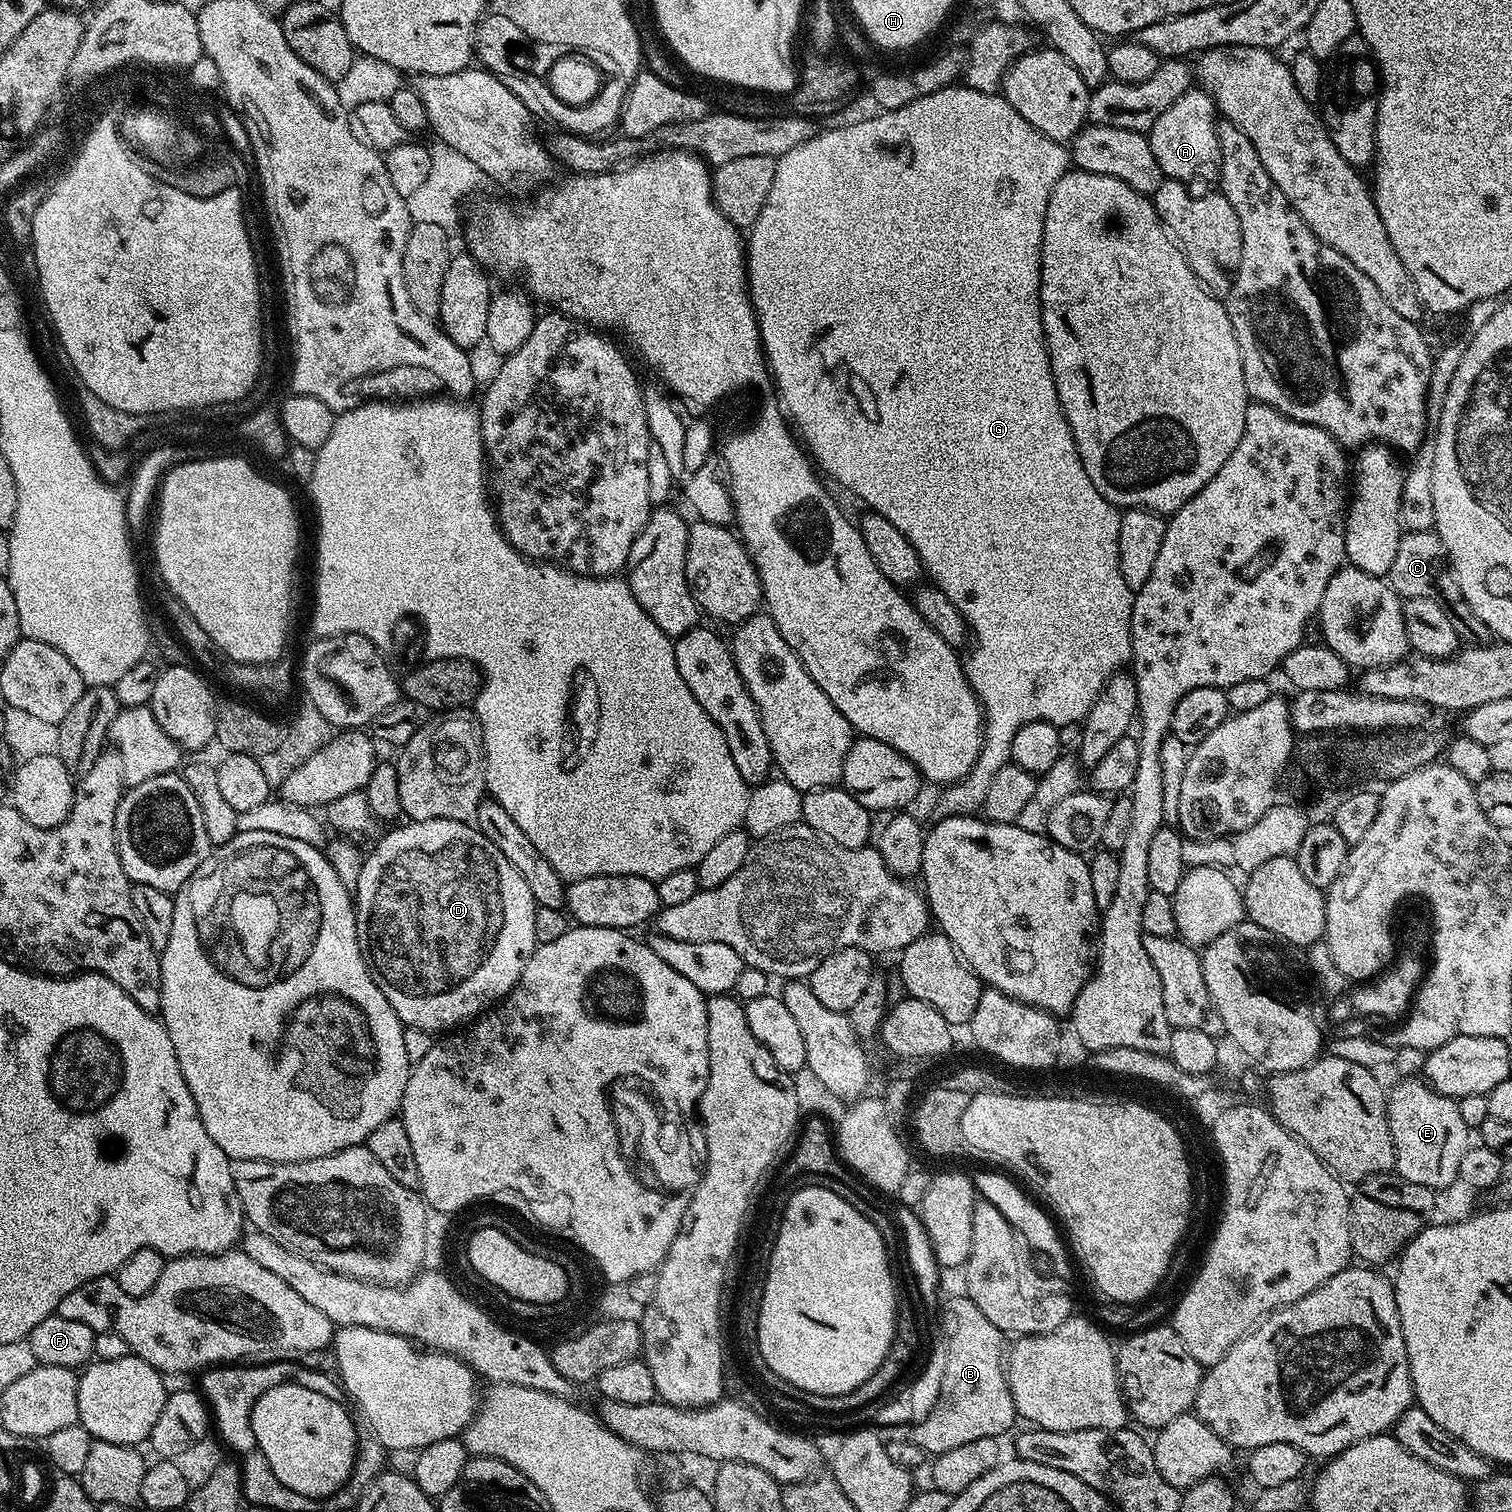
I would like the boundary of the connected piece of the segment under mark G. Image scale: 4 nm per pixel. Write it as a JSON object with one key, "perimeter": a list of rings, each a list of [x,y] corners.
{"perimeter":[[[949,86],[938,90],[934,94],[926,94],[918,97],[901,108],[889,108],[879,113],[881,116],[872,116],[869,120],[860,120],[857,124],[844,124],[841,128],[828,128],[817,131],[802,146],[794,146],[785,156],[776,160],[776,169],[780,171],[780,188],[770,186],[770,195],[788,196],[788,204],[796,204],[796,212],[788,212],[788,236],[772,236],[772,252],[764,252],[764,260],[772,260],[772,268],[780,268],[780,284],[756,284],[750,289],[752,306],[756,309],[756,321],[760,327],[760,342],[764,346],[764,358],[768,361],[771,369],[776,364],[804,364],[804,372],[782,372],[780,377],[774,381],[775,391],[778,393],[779,403],[783,411],[790,417],[791,423],[798,429],[799,435],[806,441],[807,451],[815,460],[821,473],[829,472],[844,488],[849,488],[858,499],[871,511],[882,514],[906,538],[910,538],[910,546],[920,556],[920,563],[927,579],[958,606],[962,618],[967,622],[970,629],[971,639],[976,639],[976,645],[967,649],[968,657],[963,657],[962,663],[964,673],[970,682],[970,686],[980,699],[980,707],[984,709],[984,744],[980,748],[978,758],[972,769],[964,775],[963,780],[957,780],[955,784],[947,785],[940,796],[941,817],[945,816],[971,816],[979,813],[984,807],[986,790],[990,790],[990,778],[1002,770],[1012,759],[1012,743],[1014,734],[1022,726],[1030,722],[1045,720],[1051,724],[1061,726],[1064,724],[1080,724],[1088,711],[1094,706],[1098,694],[1106,686],[1111,673],[1119,672],[1131,661],[1132,658],[1132,631],[1130,630],[1130,618],[1132,617],[1132,602],[1134,599],[1133,589],[1126,586],[1122,579],[1122,570],[1118,566],[1118,526],[1122,515],[1121,509],[1102,498],[1098,490],[1094,490],[1094,482],[1090,482],[1090,474],[1086,474],[1086,466],[1082,466],[1082,458],[1076,449],[1076,443],[1072,437],[1070,426],[1064,417],[1064,411],[1060,409],[1058,402],[1058,390],[1056,379],[1052,377],[1052,367],[1048,357],[1048,344],[1044,341],[1044,323],[1040,313],[1040,251],[1042,250],[1042,238],[1044,237],[1044,223],[1046,222],[1046,206],[1050,198],[1050,190],[1062,178],[1070,168],[1070,152],[1067,147],[1034,130],[1014,106],[1004,99],[1003,95],[996,92],[979,92],[967,86]]]}

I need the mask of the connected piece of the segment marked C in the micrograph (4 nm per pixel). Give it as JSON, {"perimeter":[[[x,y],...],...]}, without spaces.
{"perimeter":[[[1405,531],[1400,537],[1394,566],[1390,566],[1386,579],[1401,598],[1431,598],[1433,602],[1438,602],[1438,606],[1442,606],[1446,618],[1450,618],[1450,623],[1453,624],[1454,630],[1458,630],[1465,645],[1493,643],[1492,631],[1482,623],[1478,614],[1474,614],[1474,610],[1470,610],[1466,598],[1462,598],[1462,590],[1450,571],[1448,552],[1435,531]]]}

